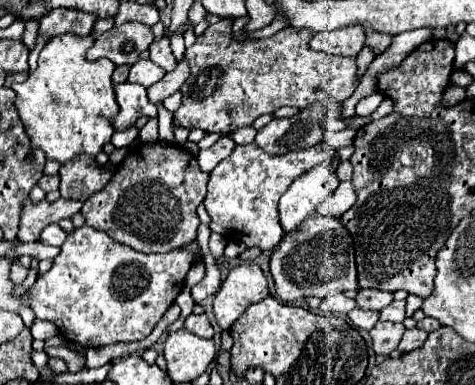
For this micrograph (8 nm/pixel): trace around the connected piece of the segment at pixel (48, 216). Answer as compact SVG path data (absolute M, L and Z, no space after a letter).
M26 200L22 218L20 218L20 232L18 238L22 242L36 242L44 226L52 222L60 222L62 218L72 218L76 212L80 212L82 202L78 200L56 200L48 204L42 200L40 204L32 204L32 200Z

